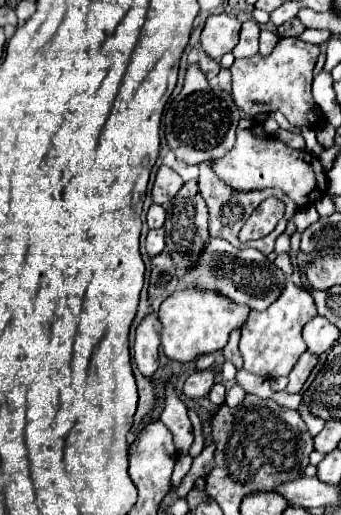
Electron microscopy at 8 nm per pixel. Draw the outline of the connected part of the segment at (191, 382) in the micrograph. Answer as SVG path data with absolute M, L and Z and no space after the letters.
M200 370L200 372L194 372L186 378L184 394L188 398L204 398L212 386L214 386L212 370Z

